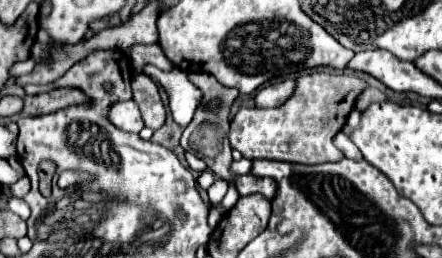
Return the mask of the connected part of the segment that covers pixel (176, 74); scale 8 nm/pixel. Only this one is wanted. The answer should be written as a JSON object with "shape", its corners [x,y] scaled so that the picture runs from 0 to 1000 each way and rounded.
{"shape":[[[335,252],[326,267],[326,283],[335,283],[344,306],[353,306],[367,345],[380,360],[385,384],[385,430],[394,446],[394,469],[412,492],[421,492],[434,469],[439,430],[448,422],[448,399],[457,384],[457,353],[434,329],[421,298],[421,275],[394,260],[385,283],[371,283],[362,267],[353,267],[348,252]]]}

